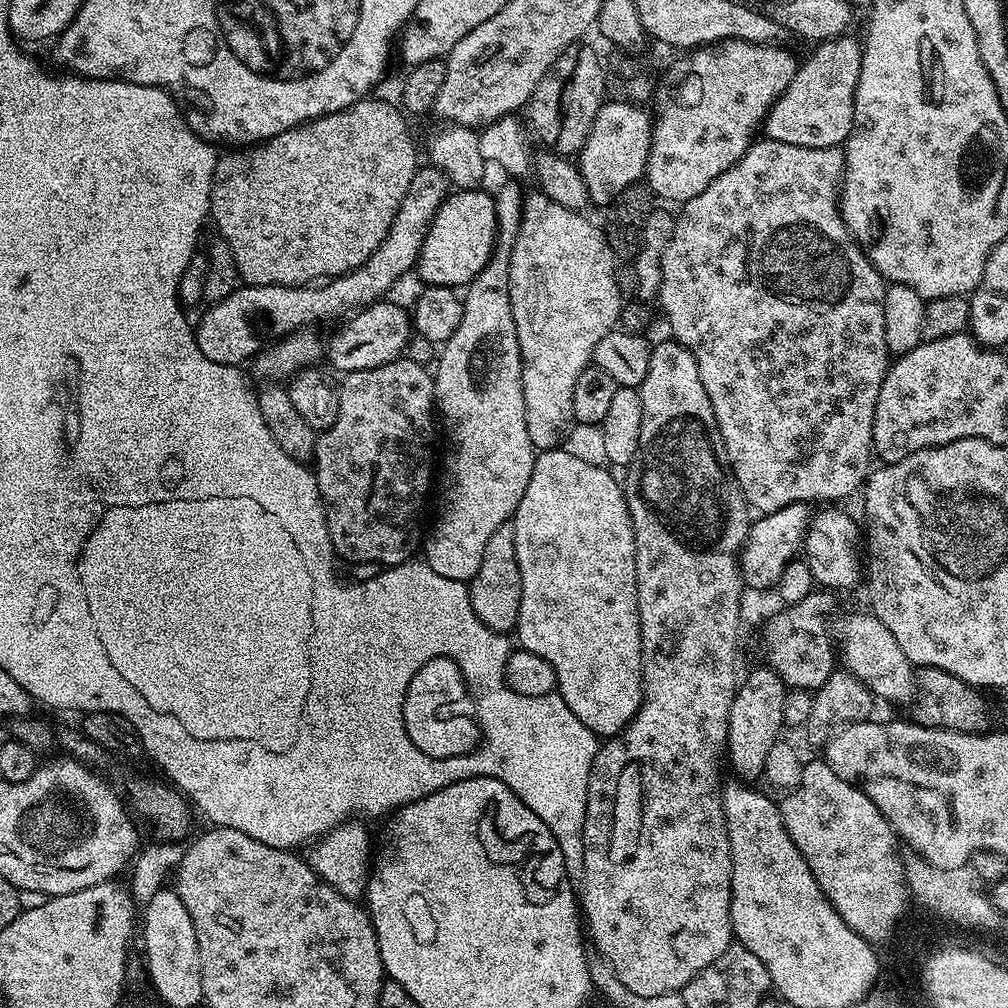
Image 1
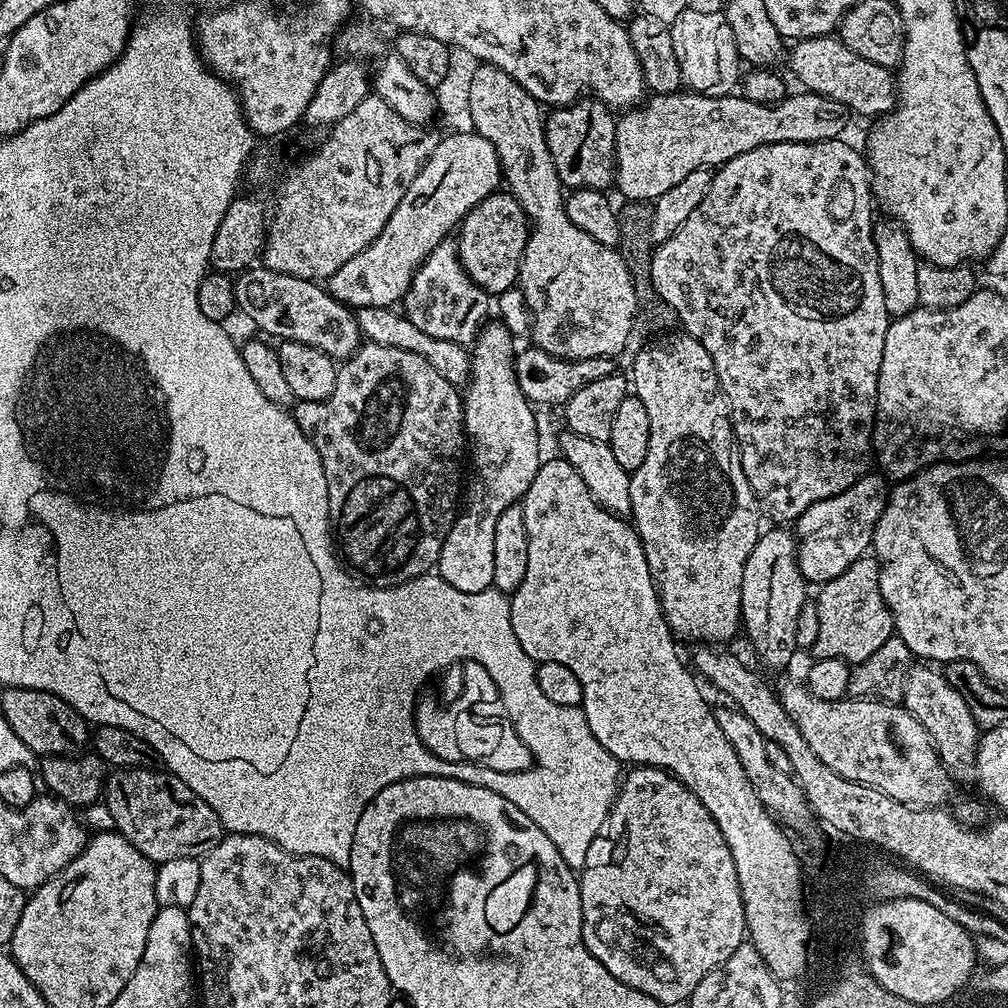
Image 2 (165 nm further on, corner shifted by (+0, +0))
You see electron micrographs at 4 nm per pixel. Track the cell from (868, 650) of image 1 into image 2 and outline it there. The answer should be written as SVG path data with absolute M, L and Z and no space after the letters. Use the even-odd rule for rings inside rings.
M912 666L905 684L902 706L915 720L924 727L926 734L932 739L940 762L949 773L964 772L973 767L976 749L980 747L982 729L974 722L974 714L970 714L970 706L966 706L966 698L946 682L943 671L932 666Z

